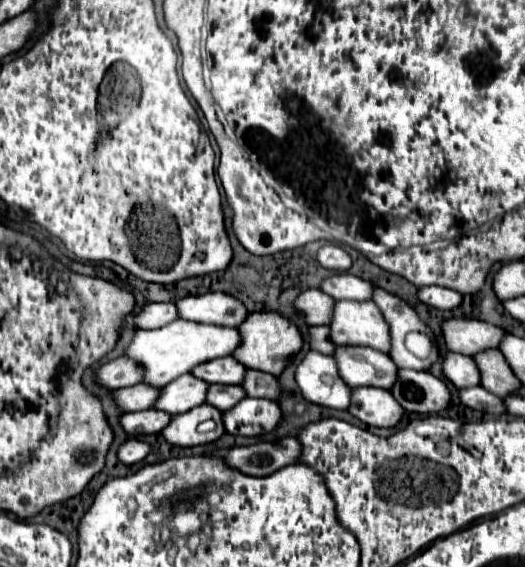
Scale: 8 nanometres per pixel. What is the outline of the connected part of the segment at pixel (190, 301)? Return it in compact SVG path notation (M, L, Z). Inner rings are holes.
M205 293L205 295L189 295L179 299L177 303L179 319L209 323L219 327L235 327L247 317L247 309L235 297L225 293Z

